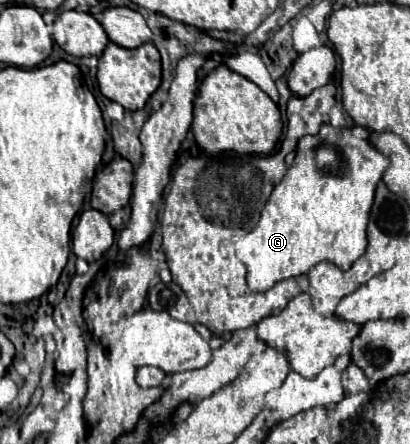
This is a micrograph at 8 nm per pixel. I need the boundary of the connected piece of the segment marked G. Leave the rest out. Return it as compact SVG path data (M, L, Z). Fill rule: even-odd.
M324 124L324 134L304 136L298 142L296 162L288 168L284 180L274 188L256 228L236 242L236 254L248 266L248 286L252 288L252 292L264 292L280 280L308 274L308 270L322 260L334 262L338 268L348 270L366 250L368 212L374 202L376 186L386 170L388 158L370 140L356 138L350 128L332 128L330 124ZM322 144L336 150L340 160L338 168L318 168L316 150Z

